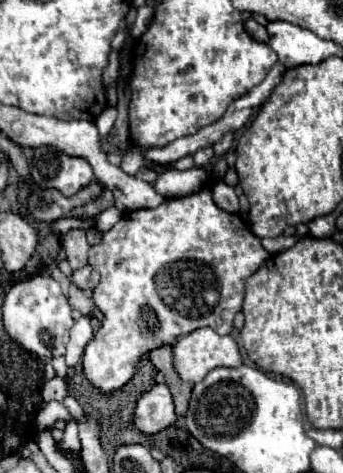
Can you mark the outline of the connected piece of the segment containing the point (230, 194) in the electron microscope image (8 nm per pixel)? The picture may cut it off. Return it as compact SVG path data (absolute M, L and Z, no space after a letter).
M215 183L213 185L213 199L215 199L217 207L221 207L227 213L237 213L239 211L239 199L237 199L233 187L229 187L225 183Z

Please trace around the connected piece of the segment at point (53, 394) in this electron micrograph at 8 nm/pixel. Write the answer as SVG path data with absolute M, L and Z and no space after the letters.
M53 377L51 381L45 383L45 387L41 389L41 397L43 397L43 403L55 399L55 401L63 401L67 397L67 385L61 377Z

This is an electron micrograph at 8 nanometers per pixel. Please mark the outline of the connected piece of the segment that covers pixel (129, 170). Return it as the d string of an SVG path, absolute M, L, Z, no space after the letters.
M129 149L123 157L123 163L121 163L121 169L127 173L127 175L135 175L141 167L149 165L149 161L141 155L141 151L137 149Z

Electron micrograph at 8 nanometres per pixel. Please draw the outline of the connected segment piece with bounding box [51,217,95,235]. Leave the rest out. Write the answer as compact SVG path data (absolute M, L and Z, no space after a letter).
M59 219L59 221L55 221L53 225L51 225L51 231L53 233L57 233L57 235L65 235L69 229L77 229L77 227L89 227L89 225L93 225L95 223L95 219Z

